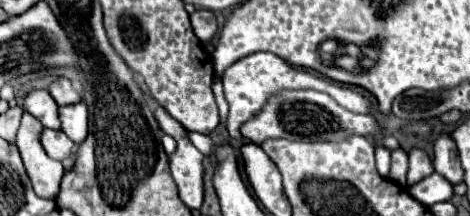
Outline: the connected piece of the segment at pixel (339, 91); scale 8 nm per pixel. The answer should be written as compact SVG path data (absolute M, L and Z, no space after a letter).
M254 53L254 55L238 59L236 63L232 63L222 73L222 83L224 83L226 101L230 105L230 113L228 113L228 119L226 119L226 129L228 129L232 139L242 139L240 123L248 121L256 111L260 111L260 107L268 101L268 95L272 95L276 91L282 91L282 89L316 89L316 91L328 93L336 103L340 103L342 107L350 109L354 113L368 113L368 109L370 109L368 97L364 97L356 89L334 83L334 81L330 81L326 77L316 77L312 73L296 69L296 67L288 65L286 61L280 61L272 53Z

